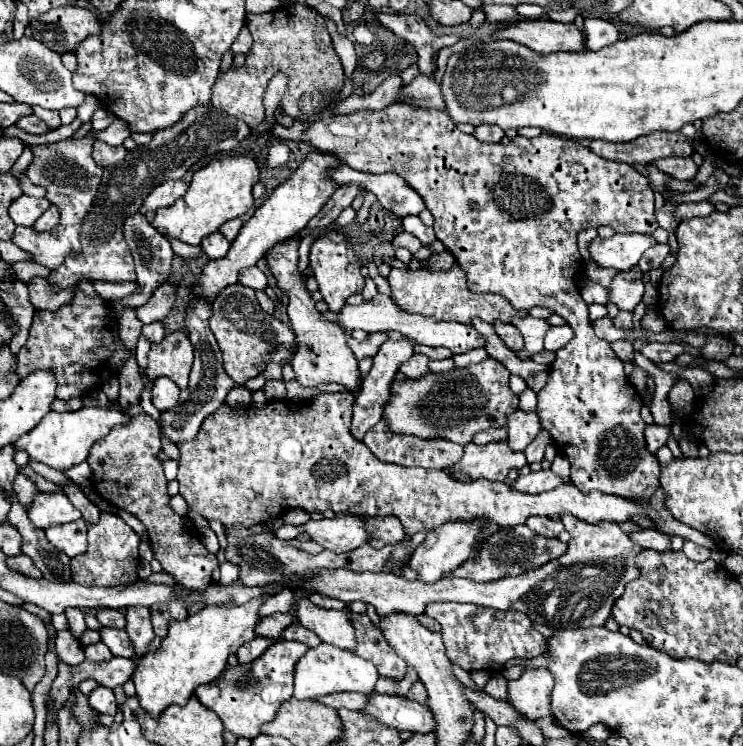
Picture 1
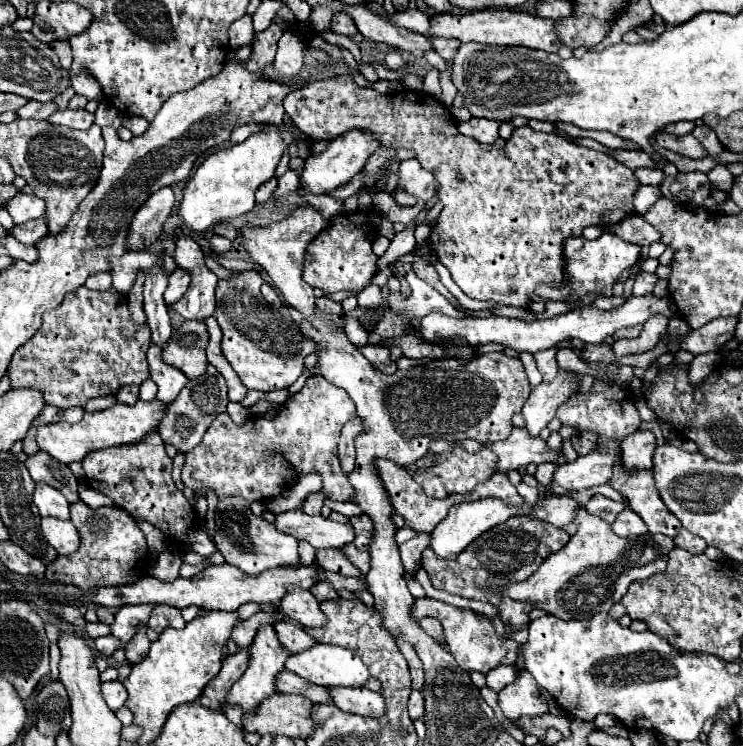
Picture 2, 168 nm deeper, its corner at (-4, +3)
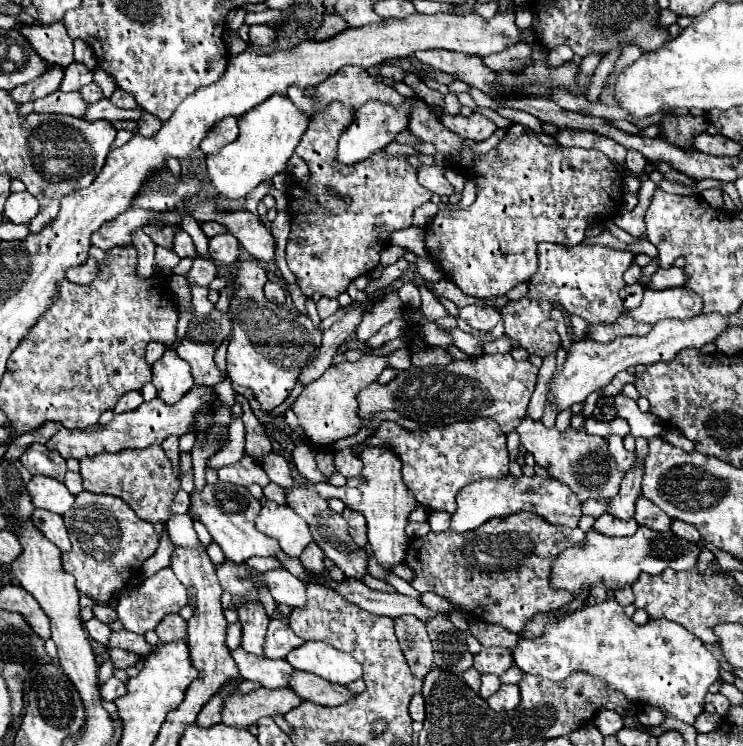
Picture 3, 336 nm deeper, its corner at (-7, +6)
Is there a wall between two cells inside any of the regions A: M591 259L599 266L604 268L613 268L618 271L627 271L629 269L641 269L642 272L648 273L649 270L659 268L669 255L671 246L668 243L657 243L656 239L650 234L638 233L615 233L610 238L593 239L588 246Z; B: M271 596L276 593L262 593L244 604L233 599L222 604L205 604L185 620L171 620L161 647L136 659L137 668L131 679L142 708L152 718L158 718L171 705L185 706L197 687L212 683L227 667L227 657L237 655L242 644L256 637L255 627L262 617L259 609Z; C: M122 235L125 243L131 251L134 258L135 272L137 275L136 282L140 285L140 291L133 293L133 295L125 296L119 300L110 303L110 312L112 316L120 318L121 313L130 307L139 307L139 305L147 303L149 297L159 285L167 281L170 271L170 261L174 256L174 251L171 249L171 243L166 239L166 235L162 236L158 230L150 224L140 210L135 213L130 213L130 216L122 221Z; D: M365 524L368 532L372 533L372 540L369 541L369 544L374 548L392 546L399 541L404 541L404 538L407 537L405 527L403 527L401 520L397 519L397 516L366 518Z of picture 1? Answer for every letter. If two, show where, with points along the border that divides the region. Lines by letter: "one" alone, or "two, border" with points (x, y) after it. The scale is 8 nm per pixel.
A: two, border (658, 243), (655, 243), (641, 256), (637, 267)
B: one
C: one
D: one

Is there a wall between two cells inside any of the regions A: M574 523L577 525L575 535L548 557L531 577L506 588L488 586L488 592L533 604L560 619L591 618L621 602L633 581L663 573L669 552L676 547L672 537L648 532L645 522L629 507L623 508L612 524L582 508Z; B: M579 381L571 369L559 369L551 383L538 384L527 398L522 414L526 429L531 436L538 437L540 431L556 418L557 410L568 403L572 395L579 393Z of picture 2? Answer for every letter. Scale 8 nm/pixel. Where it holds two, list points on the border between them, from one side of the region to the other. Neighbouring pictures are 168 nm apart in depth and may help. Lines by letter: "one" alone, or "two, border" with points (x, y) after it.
A: two, border (611, 524), (610, 528), (618, 536), (648, 532)
B: one

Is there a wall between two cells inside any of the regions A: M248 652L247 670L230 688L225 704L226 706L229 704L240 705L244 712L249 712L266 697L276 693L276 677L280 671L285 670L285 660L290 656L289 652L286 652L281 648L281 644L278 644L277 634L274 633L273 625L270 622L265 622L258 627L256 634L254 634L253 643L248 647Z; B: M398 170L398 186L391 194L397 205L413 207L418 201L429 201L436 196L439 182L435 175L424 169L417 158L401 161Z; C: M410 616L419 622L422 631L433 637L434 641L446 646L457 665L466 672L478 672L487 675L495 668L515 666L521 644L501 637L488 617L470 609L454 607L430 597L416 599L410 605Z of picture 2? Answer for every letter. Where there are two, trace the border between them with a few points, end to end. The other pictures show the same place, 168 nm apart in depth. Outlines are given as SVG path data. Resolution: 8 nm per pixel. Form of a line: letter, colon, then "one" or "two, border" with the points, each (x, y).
A: one
B: two, border (397, 186), (402, 187), (418, 200)
C: two, border (419, 622), (426, 616), (433, 617), (442, 627), (446, 645)

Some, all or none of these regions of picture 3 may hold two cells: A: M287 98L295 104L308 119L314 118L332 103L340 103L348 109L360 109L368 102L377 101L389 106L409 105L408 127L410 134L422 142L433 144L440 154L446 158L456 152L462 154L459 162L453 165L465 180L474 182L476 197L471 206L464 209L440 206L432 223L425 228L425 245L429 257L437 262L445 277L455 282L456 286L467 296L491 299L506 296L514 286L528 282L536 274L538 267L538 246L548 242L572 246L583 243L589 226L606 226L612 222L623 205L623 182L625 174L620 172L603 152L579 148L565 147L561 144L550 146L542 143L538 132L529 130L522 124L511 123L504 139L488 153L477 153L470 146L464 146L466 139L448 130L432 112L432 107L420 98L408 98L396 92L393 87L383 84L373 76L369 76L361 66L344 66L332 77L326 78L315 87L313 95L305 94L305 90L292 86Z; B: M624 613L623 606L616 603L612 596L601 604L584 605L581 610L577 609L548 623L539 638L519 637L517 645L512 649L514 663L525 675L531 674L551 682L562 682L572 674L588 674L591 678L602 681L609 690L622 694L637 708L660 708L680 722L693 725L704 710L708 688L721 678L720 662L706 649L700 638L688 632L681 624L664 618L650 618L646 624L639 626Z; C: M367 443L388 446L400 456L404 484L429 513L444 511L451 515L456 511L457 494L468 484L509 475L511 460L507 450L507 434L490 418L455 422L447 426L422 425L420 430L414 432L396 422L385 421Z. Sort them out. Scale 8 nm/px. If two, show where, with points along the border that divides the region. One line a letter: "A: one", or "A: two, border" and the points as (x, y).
A: one
B: one
C: one

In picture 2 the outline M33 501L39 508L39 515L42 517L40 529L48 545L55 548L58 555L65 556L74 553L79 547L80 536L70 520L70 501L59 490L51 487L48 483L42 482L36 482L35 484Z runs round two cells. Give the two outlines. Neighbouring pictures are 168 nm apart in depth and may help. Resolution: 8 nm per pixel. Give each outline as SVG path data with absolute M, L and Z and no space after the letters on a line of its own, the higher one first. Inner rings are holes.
M36 482L33 501L39 508L41 517L70 520L70 501L48 483Z
M42 517L40 529L48 545L55 548L58 555L69 555L79 547L79 532L71 520L63 521L54 517Z

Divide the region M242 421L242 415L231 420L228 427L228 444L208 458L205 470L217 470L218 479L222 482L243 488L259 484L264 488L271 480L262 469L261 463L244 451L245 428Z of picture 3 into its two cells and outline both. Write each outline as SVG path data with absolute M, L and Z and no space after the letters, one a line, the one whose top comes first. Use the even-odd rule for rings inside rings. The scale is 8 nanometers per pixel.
M242 415L233 418L228 427L229 441L228 444L218 449L216 454L213 454L207 460L206 471L210 469L220 470L224 466L234 464L242 458L244 454L244 422L242 422Z
M246 452L238 462L224 466L217 471L218 479L222 482L243 486L243 488L250 488L252 484L259 484L264 488L271 481L262 469L261 463Z

